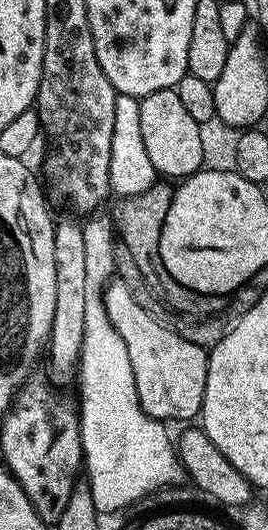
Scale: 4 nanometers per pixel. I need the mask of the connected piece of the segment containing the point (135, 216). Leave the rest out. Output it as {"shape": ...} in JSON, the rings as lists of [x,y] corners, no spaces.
{"shape":[[[156,181],[153,187],[141,194],[118,197],[114,201],[113,210],[110,209],[109,215],[120,243],[127,246],[130,253],[132,253],[143,279],[156,298],[164,307],[168,309],[169,307],[179,308],[184,315],[191,316],[193,312],[191,305],[197,305],[197,302],[201,302],[202,294],[183,286],[181,282],[177,282],[169,274],[169,270],[165,268],[164,263],[161,262],[161,230],[165,225],[165,214],[168,213],[169,206],[172,204],[174,189],[174,185],[168,181]]]}

